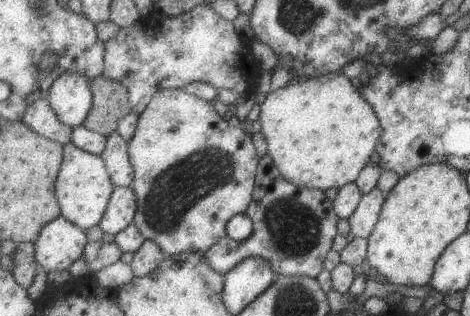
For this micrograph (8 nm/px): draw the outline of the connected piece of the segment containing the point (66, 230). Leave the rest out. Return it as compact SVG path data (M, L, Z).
M59 216L42 229L34 245L39 268L47 273L69 269L77 259L84 257L89 242L86 230Z

